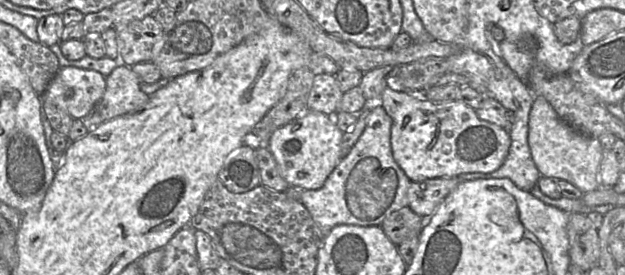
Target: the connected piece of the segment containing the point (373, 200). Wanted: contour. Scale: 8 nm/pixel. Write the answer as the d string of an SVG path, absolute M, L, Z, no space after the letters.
M378 105L368 114L366 127L336 168L317 190L299 190L300 201L325 237L337 225L381 226L393 212L407 206L411 180L393 157L392 118Z

